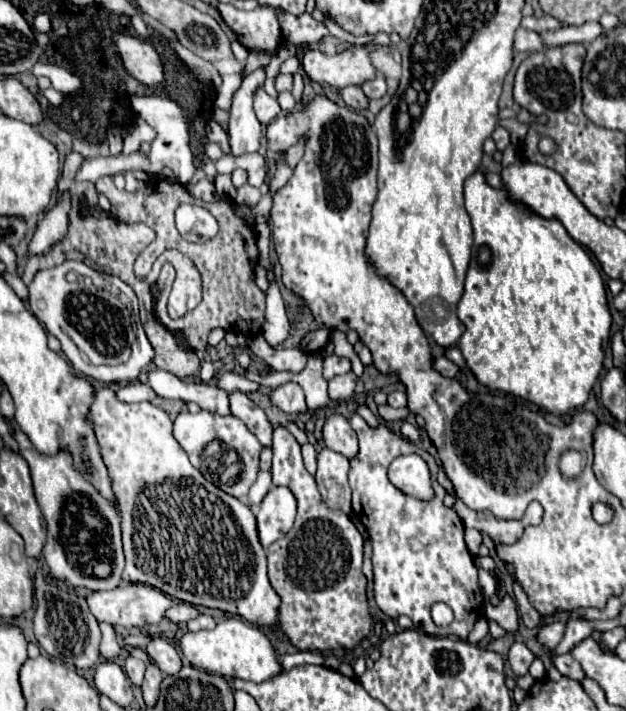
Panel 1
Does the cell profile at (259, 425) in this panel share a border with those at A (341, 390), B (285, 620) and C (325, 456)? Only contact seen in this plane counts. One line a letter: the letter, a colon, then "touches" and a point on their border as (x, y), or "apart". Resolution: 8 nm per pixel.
A: apart
B: touches (272, 435)
C: apart

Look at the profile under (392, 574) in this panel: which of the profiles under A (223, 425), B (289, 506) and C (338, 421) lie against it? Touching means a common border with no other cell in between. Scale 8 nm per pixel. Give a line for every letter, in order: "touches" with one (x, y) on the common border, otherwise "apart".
A: apart
B: apart
C: touches (356, 437)

